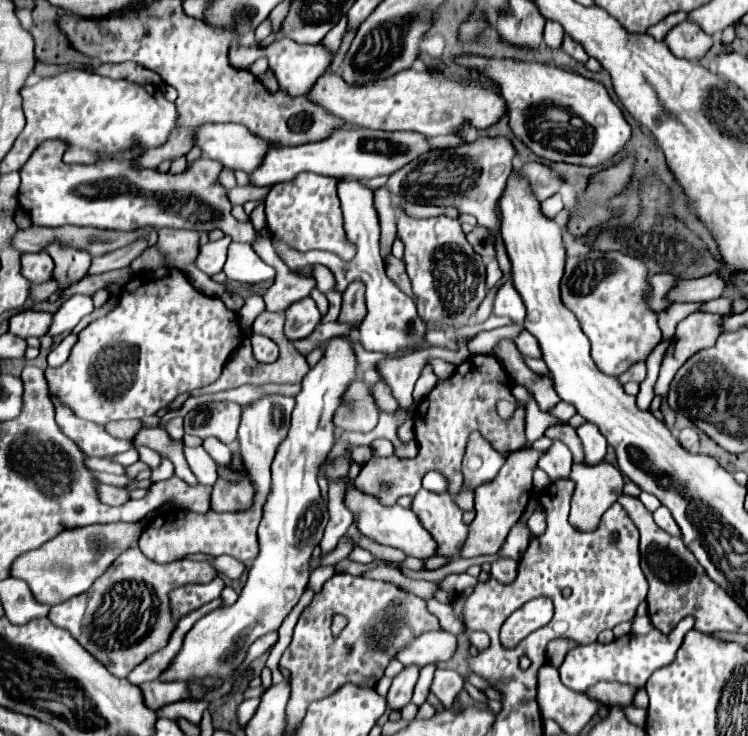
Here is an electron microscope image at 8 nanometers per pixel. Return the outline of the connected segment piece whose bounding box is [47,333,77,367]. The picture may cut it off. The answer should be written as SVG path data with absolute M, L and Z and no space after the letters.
M74 333L69 334L64 341L61 341L58 345L56 345L49 353L47 357L47 363L50 367L58 367L58 365L62 365L69 355L70 349L72 349L72 345L75 345L77 342L77 335Z

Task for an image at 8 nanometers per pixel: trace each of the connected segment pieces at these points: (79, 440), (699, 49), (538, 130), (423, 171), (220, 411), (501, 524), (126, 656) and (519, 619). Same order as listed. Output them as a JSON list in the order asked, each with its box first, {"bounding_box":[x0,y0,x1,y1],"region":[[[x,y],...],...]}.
[{"bounding_box":[56,407,132,457],"region":[[[68,407],[66,413],[56,413],[56,423],[66,437],[70,437],[88,457],[110,457],[128,451],[132,443],[114,439],[102,425],[76,417]]]},{"bounding_box":[664,21,714,61],"region":[[[684,21],[674,29],[670,29],[664,41],[676,57],[682,57],[688,61],[700,61],[714,43],[712,35],[704,33],[700,25],[692,21]]]},{"bounding_box":[458,57,630,167],"region":[[[460,57],[458,63],[484,71],[502,87],[512,133],[542,159],[596,167],[630,139],[630,125],[598,81],[554,65],[512,59]]]},{"bounding_box":[388,137,516,285],"region":[[[480,137],[476,141],[470,143],[460,143],[458,147],[452,149],[442,149],[442,151],[430,151],[426,155],[422,155],[420,159],[412,161],[408,167],[398,169],[394,175],[388,177],[388,189],[392,191],[392,195],[396,195],[402,201],[408,203],[420,203],[420,205],[454,205],[460,209],[460,213],[470,213],[478,219],[480,225],[484,225],[492,237],[496,237],[496,259],[500,269],[504,269],[504,281],[500,281],[500,285],[504,285],[506,281],[512,279],[510,273],[510,261],[508,261],[508,253],[504,253],[504,241],[500,237],[500,229],[498,229],[498,217],[496,217],[496,203],[500,199],[500,195],[504,193],[506,187],[506,179],[512,173],[512,159],[516,157],[516,151],[512,147],[512,143],[504,137]]]},{"bounding_box":[184,401,240,445],"region":[[[230,401],[204,403],[184,415],[184,433],[196,437],[216,437],[226,445],[236,441],[236,429],[240,423],[240,405]]]},{"bounding_box":[460,449,544,557],"region":[[[520,449],[508,455],[506,463],[498,471],[498,475],[480,485],[476,489],[476,517],[468,525],[468,537],[460,549],[460,557],[480,557],[480,555],[494,555],[500,551],[506,535],[514,527],[514,523],[524,513],[530,493],[532,493],[532,473],[538,465],[538,459],[544,455],[544,451],[536,449]]]},{"bounding_box":[48,547,218,677],"region":[[[130,547],[90,587],[90,591],[86,593],[88,603],[86,603],[86,595],[78,595],[68,603],[52,607],[48,617],[58,627],[64,629],[80,629],[80,621],[82,621],[82,633],[78,637],[78,643],[84,649],[88,649],[88,653],[92,653],[102,665],[106,665],[110,673],[118,677],[126,677],[136,665],[140,665],[150,655],[162,651],[168,645],[168,639],[178,625],[176,621],[172,621],[168,593],[184,585],[210,583],[216,575],[218,575],[216,569],[208,563],[182,559],[176,563],[158,565],[148,557],[144,557],[138,547]]]},{"bounding_box":[500,597,554,647],"region":[[[538,597],[514,611],[502,625],[500,641],[504,647],[516,647],[526,635],[544,627],[554,613],[554,605],[546,597]]]}]

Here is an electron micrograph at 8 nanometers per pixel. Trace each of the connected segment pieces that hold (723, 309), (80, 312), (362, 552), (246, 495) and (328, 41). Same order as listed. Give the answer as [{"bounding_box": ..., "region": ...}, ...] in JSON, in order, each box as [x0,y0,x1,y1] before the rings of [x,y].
[{"bounding_box":[702,297,732,317],"region":[[[724,297],[714,299],[714,301],[708,301],[708,303],[704,303],[702,311],[720,313],[720,315],[726,315],[728,317],[728,315],[732,315],[732,301],[730,299],[724,299]]]},{"bounding_box":[48,295,94,335],"region":[[[72,295],[68,301],[62,303],[62,307],[54,313],[54,323],[50,327],[48,335],[60,335],[60,333],[70,333],[78,321],[92,313],[94,305],[92,305],[92,297],[88,295]]]},{"bounding_box":[348,547,374,565],"region":[[[356,547],[350,555],[348,555],[350,561],[356,561],[356,563],[362,563],[362,565],[368,565],[374,561],[374,555],[368,551],[368,549],[362,549],[362,547]]]},{"bounding_box":[212,445,254,511],"region":[[[234,445],[234,455],[230,467],[240,473],[238,481],[226,481],[218,477],[216,485],[212,487],[212,511],[240,511],[252,505],[254,487],[250,485],[248,477],[244,475],[244,463],[240,459],[238,447]]]},{"bounding_box":[324,17,348,53],"region":[[[342,17],[342,19],[336,23],[336,27],[324,37],[324,45],[326,45],[332,53],[338,51],[340,43],[342,43],[342,37],[344,37],[344,33],[346,33],[346,27],[348,27],[348,19]]]}]

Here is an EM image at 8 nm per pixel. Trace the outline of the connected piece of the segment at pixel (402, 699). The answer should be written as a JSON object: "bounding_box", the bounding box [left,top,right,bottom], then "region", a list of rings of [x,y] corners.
{"bounding_box":[388,667,420,711],"region":[[[406,667],[394,681],[392,681],[392,687],[388,691],[388,707],[392,711],[400,711],[404,705],[410,703],[410,697],[412,697],[412,689],[414,689],[414,683],[418,681],[418,673],[420,669],[418,667]]]}

